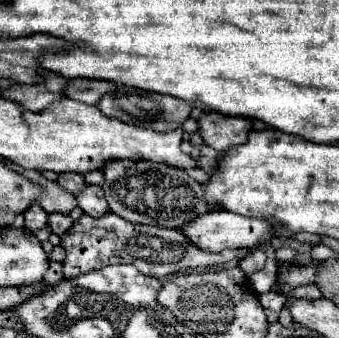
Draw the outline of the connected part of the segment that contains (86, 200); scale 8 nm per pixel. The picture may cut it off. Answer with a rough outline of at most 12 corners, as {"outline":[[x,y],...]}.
{"outline":[[86,185],[82,195],[74,195],[78,207],[92,217],[108,211],[104,191]]}

